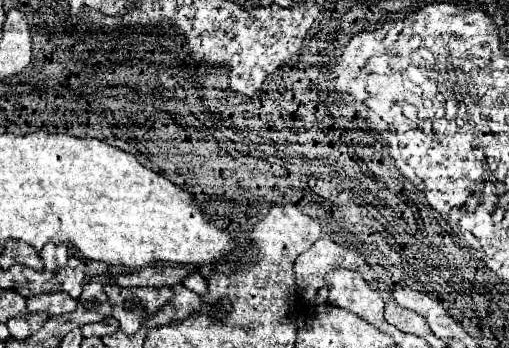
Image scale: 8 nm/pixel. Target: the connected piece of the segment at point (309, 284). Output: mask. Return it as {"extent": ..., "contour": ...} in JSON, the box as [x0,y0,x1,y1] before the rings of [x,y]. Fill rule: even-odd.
{"extent":[294,239,378,305],"contour":[[[318,239],[308,251],[304,251],[296,263],[294,263],[294,271],[296,271],[296,283],[298,283],[298,293],[302,299],[306,299],[310,305],[320,305],[328,299],[328,287],[324,283],[324,277],[328,271],[336,269],[336,267],[346,267],[346,269],[358,269],[360,267],[360,273],[366,281],[374,281],[378,279],[376,271],[366,263],[366,259],[358,253],[358,251],[352,251],[352,249],[346,249],[346,247],[340,247],[338,243],[330,241],[330,239]]]}

